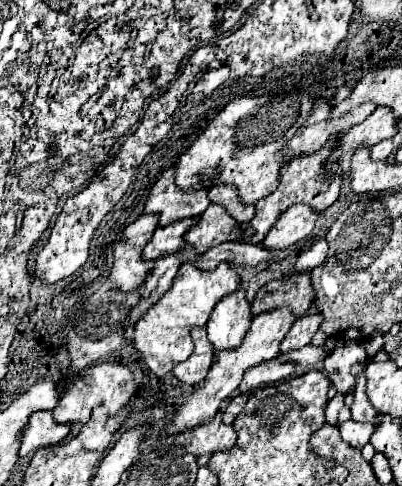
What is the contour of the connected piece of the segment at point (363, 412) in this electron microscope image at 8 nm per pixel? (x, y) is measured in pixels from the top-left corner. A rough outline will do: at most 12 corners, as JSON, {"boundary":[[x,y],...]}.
{"boundary":[[357,377],[351,419],[373,421],[377,411],[367,403],[365,377]]}

